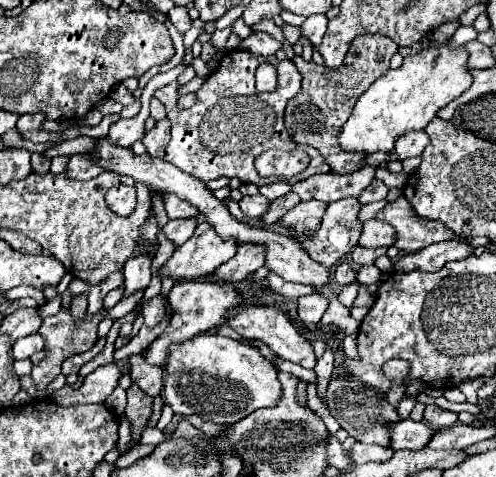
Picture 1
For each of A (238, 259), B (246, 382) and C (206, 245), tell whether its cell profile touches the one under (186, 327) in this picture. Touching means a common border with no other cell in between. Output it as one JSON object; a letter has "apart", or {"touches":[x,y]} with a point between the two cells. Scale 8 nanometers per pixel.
{"A":{"touches":[229,283]},"B":{"touches":[184,341]},"C":{"touches":[190,279]}}

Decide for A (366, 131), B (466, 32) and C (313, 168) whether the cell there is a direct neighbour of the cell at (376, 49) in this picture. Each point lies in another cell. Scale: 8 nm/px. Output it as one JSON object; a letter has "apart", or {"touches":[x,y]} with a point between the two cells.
{"A":{"touches":[350,115]},"B":"apart","C":{"touches":[322,156]}}

